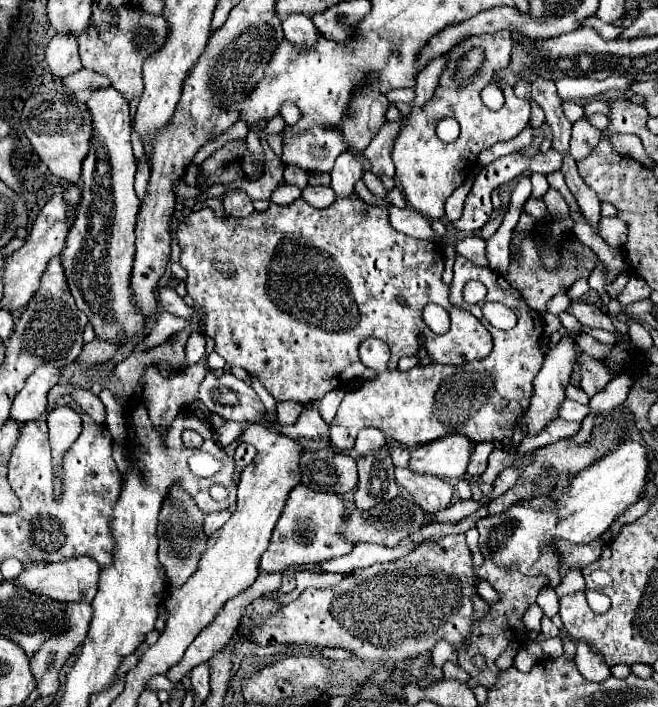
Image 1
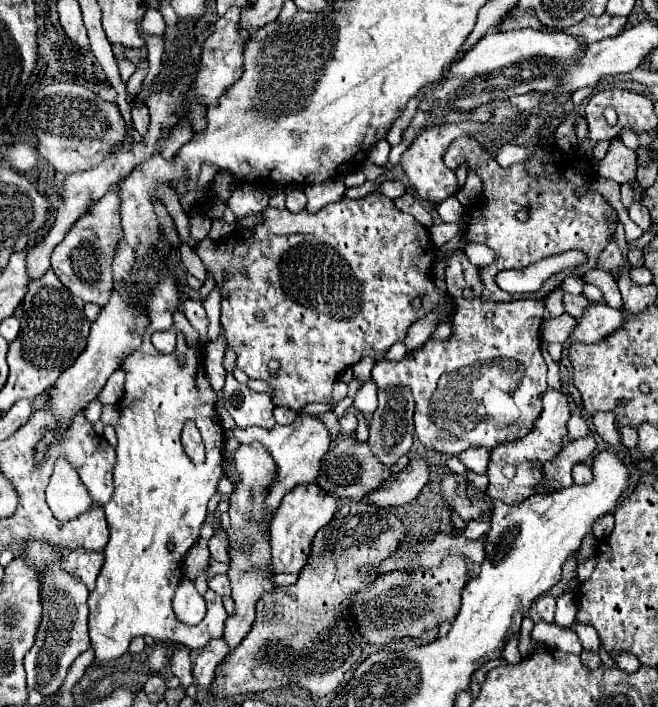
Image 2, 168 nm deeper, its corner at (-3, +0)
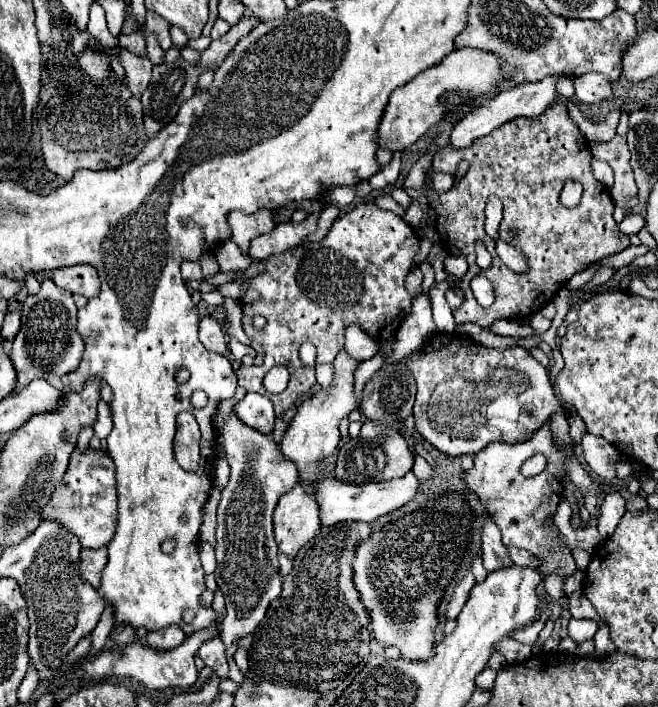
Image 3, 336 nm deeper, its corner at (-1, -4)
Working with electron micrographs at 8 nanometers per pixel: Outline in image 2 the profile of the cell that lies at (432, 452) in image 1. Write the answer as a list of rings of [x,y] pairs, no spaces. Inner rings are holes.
[[[414,459],[402,473],[398,473],[396,479],[368,493],[366,501],[370,505],[378,505],[378,509],[392,509],[406,505],[428,483],[428,475],[430,475],[428,463],[424,459]]]

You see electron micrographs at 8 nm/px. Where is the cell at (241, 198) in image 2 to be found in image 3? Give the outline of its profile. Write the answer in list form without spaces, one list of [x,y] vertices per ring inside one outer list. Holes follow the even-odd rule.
[[[260,209],[252,215],[248,215],[244,211],[230,211],[228,213],[228,225],[232,229],[232,239],[236,241],[236,245],[244,253],[248,253],[250,239],[272,231],[274,219],[272,219],[272,213],[268,209]]]

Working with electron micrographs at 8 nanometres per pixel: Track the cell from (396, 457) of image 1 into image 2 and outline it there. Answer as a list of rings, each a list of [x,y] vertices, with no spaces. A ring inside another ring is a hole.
[[[346,437],[342,441],[336,443],[336,449],[328,451],[322,459],[322,467],[320,467],[320,477],[318,477],[318,485],[332,493],[336,499],[354,499],[360,501],[366,493],[370,493],[372,489],[376,489],[380,483],[384,483],[388,477],[392,477],[394,473],[400,473],[406,465],[408,465],[408,457],[400,457],[398,463],[394,467],[386,467],[382,465],[382,461],[378,461],[372,453],[366,441],[358,441],[354,437]]]

